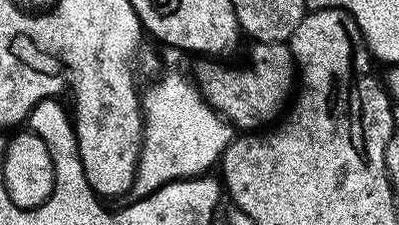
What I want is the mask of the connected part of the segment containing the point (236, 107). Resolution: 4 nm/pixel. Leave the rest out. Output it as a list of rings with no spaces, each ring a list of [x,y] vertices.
[[[257,45],[254,48],[253,64],[249,71],[232,71],[229,67],[221,67],[218,71],[211,72],[206,77],[205,84],[200,84],[199,87],[205,102],[217,115],[233,127],[245,127],[241,129],[261,129],[272,124],[290,102],[295,91],[295,80],[299,75],[293,50],[288,45]]]

